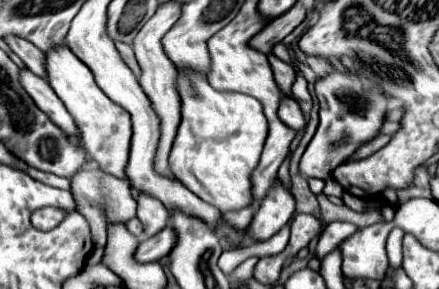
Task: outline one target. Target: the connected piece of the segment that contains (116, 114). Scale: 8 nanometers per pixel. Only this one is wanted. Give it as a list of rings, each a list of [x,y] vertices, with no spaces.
[[[62,45],[62,49],[50,49],[50,53],[44,55],[46,55],[44,65],[48,71],[46,79],[54,89],[54,93],[58,95],[58,99],[62,99],[64,107],[72,113],[86,153],[98,163],[102,171],[116,177],[126,177],[124,169],[128,163],[132,137],[130,113],[126,113],[126,109],[122,109],[118,103],[114,103],[110,97],[104,95],[104,91],[94,81],[94,75],[88,69],[88,65],[82,63],[66,45]]]

